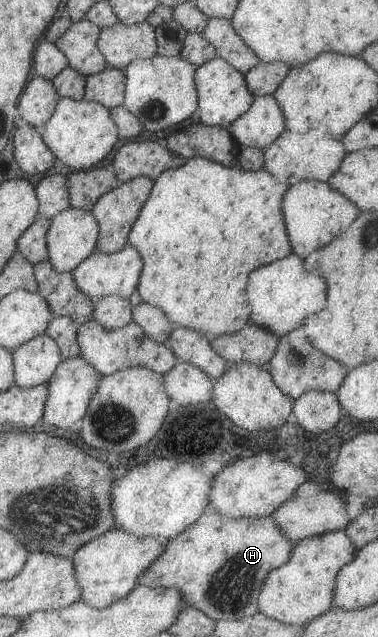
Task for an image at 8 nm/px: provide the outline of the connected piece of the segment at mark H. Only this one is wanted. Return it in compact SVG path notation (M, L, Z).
M208 507L180 534L164 542L162 552L146 571L139 574L136 584L152 588L177 588L183 604L192 605L213 621L241 620L257 612L257 596L262 581L270 570L288 560L291 550L291 542L279 531L270 516L229 519Z

